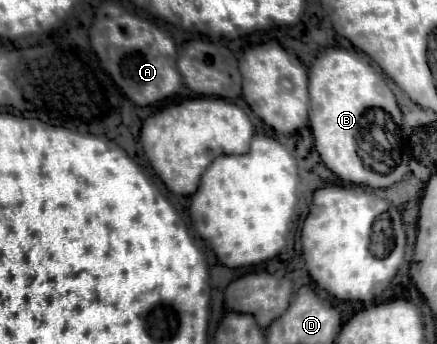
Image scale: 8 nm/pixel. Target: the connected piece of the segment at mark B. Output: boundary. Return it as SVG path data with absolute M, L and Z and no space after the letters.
M340 47L326 49L310 67L310 129L314 135L316 151L320 153L322 163L336 173L342 181L354 185L368 185L372 189L388 189L394 183L406 179L404 167L404 151L400 131L396 133L396 125L402 125L402 113L396 105L396 97L386 85L384 77L376 73L376 69L364 61L360 53L346 51Z

